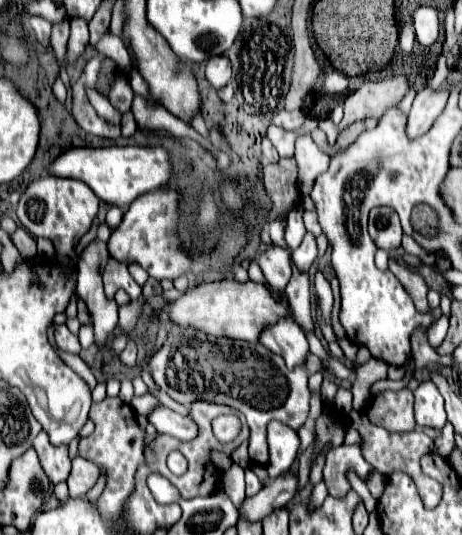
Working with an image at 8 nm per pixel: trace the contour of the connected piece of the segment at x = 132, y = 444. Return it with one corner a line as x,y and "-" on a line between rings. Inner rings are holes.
105,397
101,403
93,403
89,417
95,423
95,431
89,437
81,439
79,455
85,459
91,459
101,469
105,469
107,487
105,487
103,495
97,499
97,507
105,519
113,519
113,517
121,515
125,499
131,495
131,491
135,487
133,475
135,475
139,463
143,463
143,459
145,459
143,457
145,433
137,427
133,409
127,403
123,403
119,397
115,397
115,399

